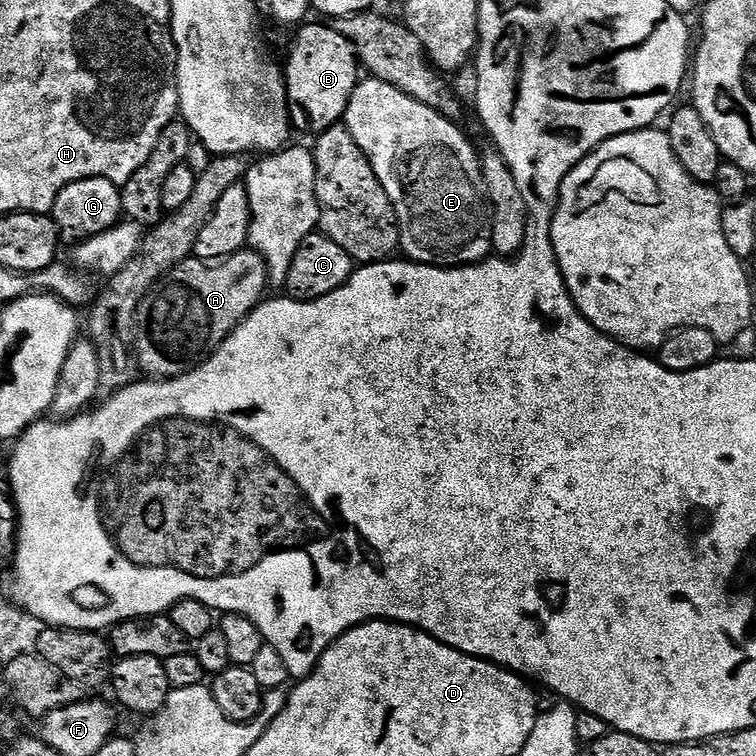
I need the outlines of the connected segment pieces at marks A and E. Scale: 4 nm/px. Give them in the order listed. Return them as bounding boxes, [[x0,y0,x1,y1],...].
[[134,250,268,378],[342,78,492,268]]

